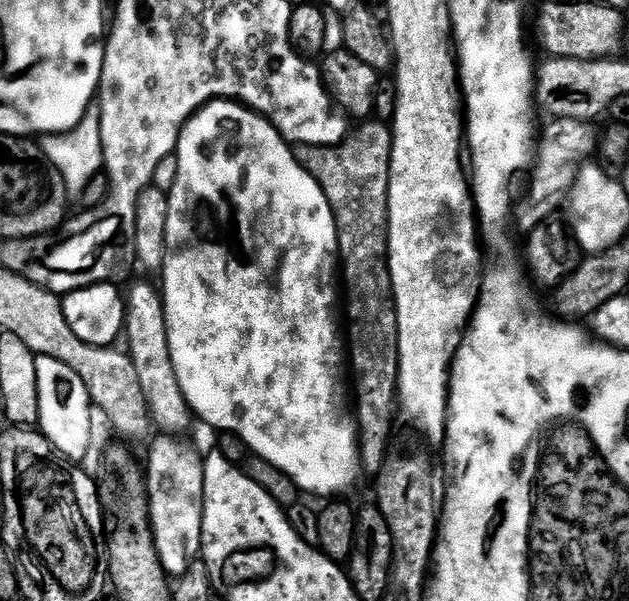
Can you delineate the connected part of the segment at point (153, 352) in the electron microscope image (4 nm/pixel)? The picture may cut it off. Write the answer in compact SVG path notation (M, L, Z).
M137 284L127 292L125 305L124 339L129 339L127 354L135 366L135 374L139 374L139 386L143 386L145 401L150 406L151 420L169 434L181 434L192 420L194 413L185 401L183 390L179 386L179 378L175 374L175 366L171 362L171 346L167 338L167 322L165 321L165 301L162 293L157 292L149 284Z

